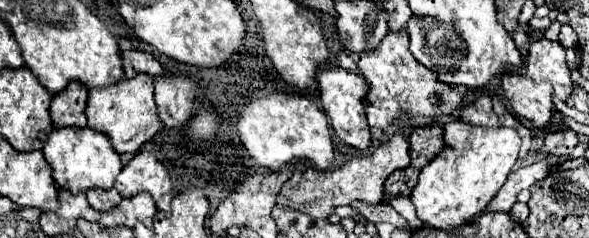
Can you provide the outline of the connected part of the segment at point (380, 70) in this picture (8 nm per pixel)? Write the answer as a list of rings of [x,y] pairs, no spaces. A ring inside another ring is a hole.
[[[389,32],[379,48],[375,52],[367,54],[349,54],[357,66],[361,68],[363,76],[367,78],[371,90],[365,98],[365,110],[367,110],[367,122],[371,128],[387,130],[389,124],[393,124],[399,116],[399,112],[411,114],[411,116],[425,116],[425,118],[437,118],[437,116],[451,116],[459,104],[463,102],[465,88],[453,88],[445,82],[441,82],[435,72],[427,70],[423,64],[415,62],[413,54],[409,52],[409,34],[407,32]]]

